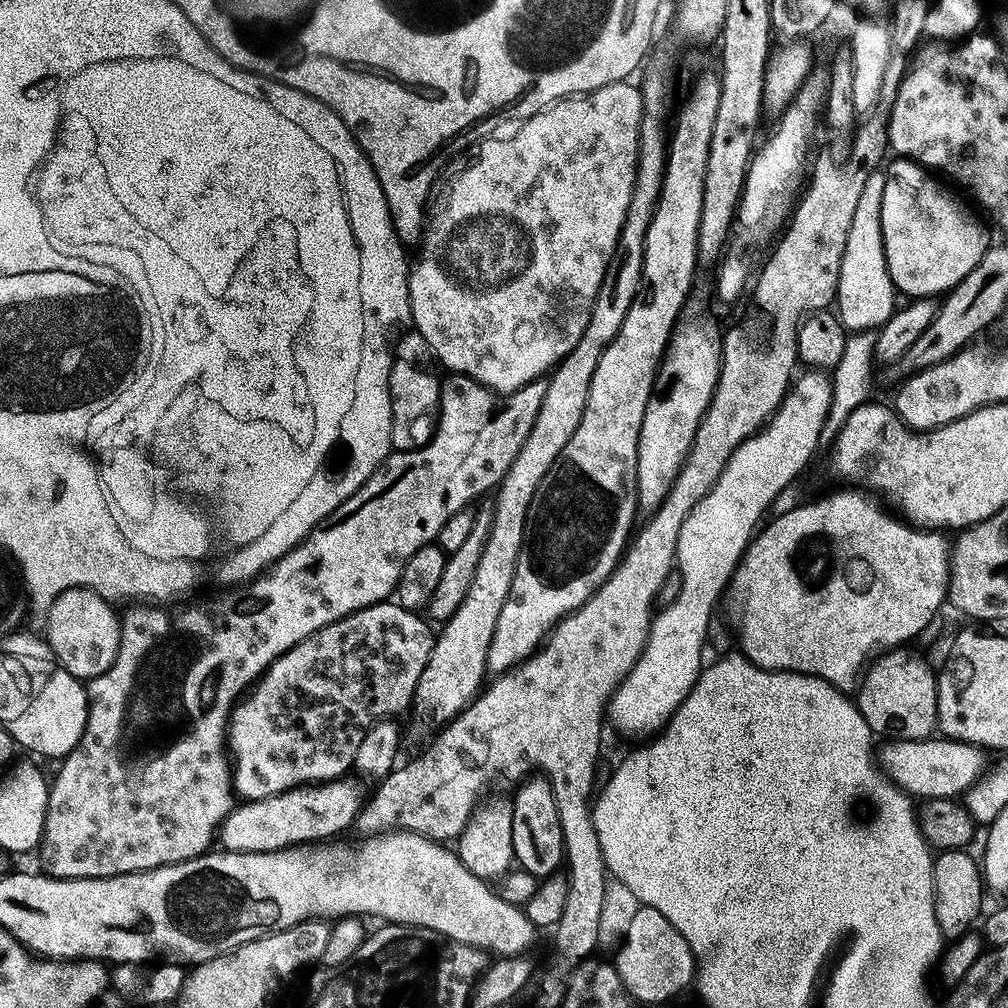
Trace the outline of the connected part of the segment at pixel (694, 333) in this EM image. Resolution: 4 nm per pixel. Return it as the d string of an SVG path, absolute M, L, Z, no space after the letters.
M696 298L689 299L686 311L672 330L668 347L664 349L664 359L660 362L652 396L642 418L636 463L636 502L641 513L651 514L662 506L684 459L688 457L702 418L716 392L721 351L722 328L704 313Z

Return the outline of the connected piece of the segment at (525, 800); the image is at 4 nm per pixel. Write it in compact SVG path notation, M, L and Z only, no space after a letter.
M529 774L515 788L516 793L511 793L510 796L515 863L537 878L559 873L565 863L564 835L550 782L542 774Z

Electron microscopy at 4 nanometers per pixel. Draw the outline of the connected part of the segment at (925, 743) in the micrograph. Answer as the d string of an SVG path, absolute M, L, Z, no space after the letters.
M936 739L888 740L885 748L879 749L878 763L885 776L913 798L951 800L963 797L989 767L985 749L961 740Z

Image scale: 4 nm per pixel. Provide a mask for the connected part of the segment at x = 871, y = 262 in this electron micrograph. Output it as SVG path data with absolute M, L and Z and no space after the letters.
M877 170L867 176L850 222L842 267L839 270L839 290L836 314L847 331L871 331L879 328L895 311L895 284L890 278L881 234L882 195L885 193L886 174Z

